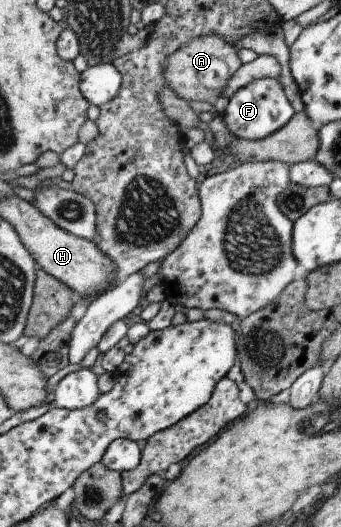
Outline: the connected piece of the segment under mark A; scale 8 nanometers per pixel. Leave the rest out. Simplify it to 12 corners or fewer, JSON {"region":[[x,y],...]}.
{"region":[[190,38],[164,58],[164,86],[211,102],[241,65],[230,40]]}

